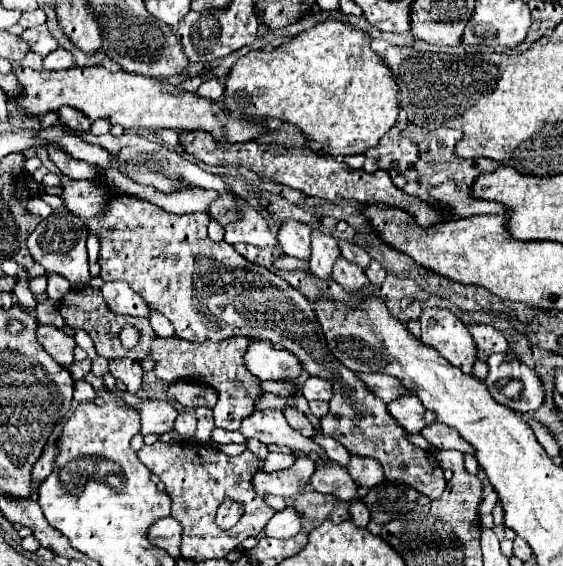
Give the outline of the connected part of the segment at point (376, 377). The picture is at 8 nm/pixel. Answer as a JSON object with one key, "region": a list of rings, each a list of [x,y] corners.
{"region":[[[359,374],[359,378],[367,384],[367,388],[377,394],[383,402],[393,402],[401,396],[411,394],[395,376],[389,374]]]}

